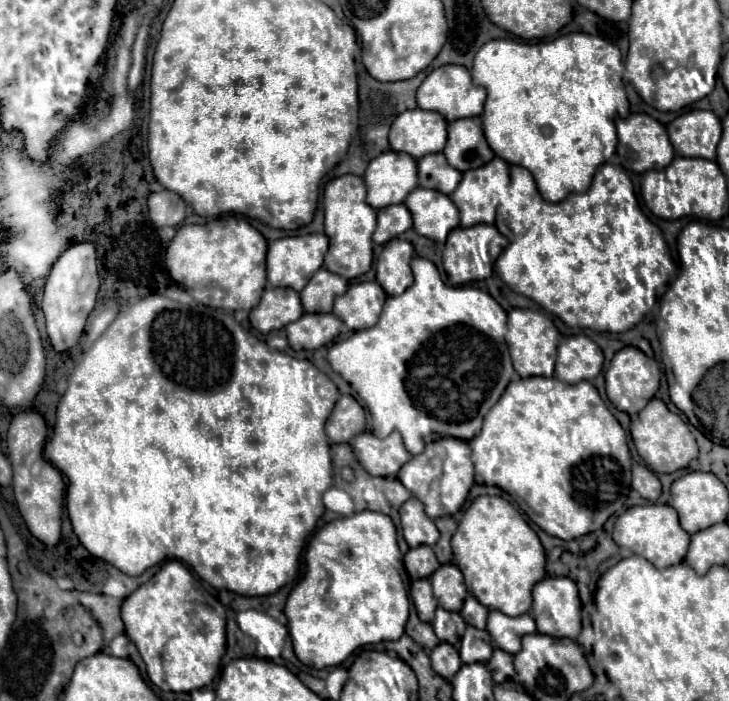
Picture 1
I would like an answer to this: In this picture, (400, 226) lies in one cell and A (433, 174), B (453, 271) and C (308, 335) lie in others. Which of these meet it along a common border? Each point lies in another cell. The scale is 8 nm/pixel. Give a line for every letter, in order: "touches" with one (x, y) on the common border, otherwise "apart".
A: apart
B: apart
C: apart

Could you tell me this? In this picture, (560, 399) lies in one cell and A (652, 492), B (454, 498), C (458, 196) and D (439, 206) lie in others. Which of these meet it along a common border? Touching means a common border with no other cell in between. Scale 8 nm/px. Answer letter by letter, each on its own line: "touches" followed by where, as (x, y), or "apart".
A: touches (630, 477)
B: touches (472, 462)
C: apart
D: apart

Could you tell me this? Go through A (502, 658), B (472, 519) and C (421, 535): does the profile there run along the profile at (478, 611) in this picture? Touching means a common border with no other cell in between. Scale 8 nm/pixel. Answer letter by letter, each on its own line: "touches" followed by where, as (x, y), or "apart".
A: apart
B: touches (479, 601)
C: apart

